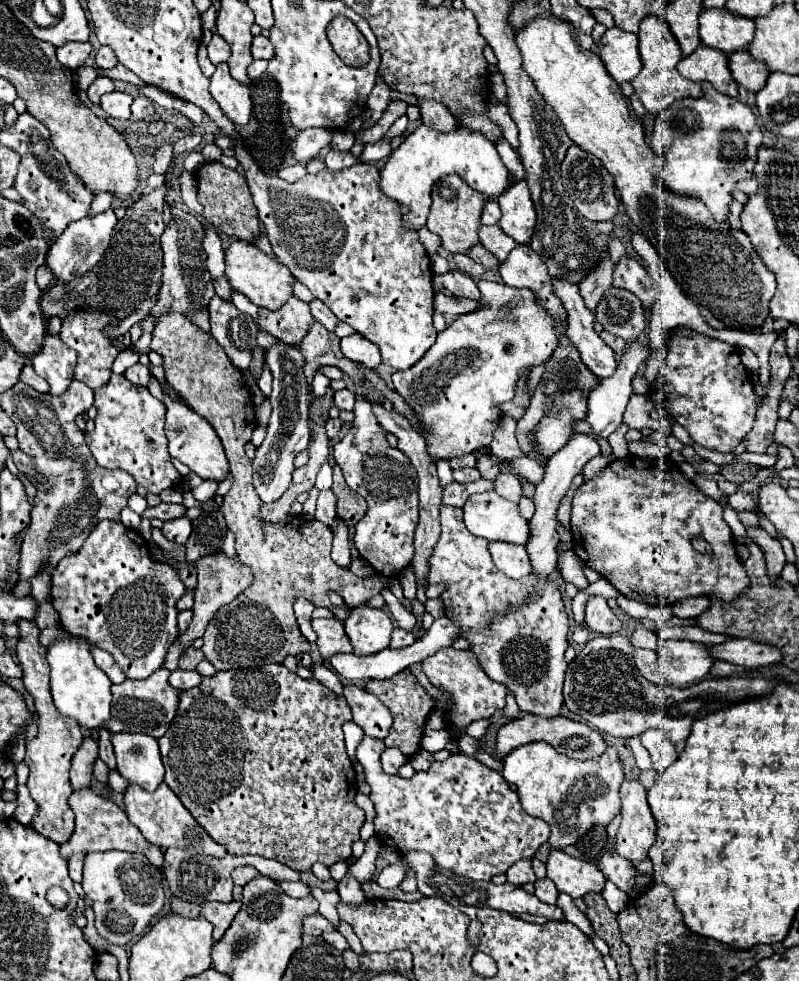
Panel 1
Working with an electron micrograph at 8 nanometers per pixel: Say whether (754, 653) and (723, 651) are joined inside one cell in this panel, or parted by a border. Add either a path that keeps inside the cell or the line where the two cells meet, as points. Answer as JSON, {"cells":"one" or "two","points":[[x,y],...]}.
{"cells":"one","points":[[738,655]]}

